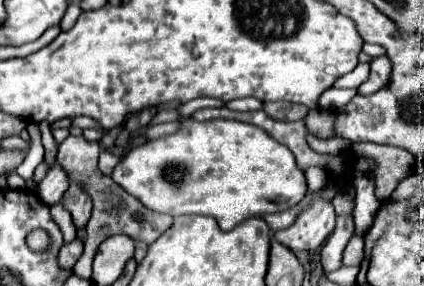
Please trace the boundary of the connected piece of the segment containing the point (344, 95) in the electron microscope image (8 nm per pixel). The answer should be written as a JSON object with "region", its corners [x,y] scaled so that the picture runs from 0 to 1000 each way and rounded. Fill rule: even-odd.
{"region":[[[781,304],[781,311],[762,318],[762,332],[752,339],[748,367],[752,367],[757,381],[795,388],[800,374],[818,367],[818,360],[833,346],[837,325],[842,325],[842,311],[790,311],[790,304]]]}

